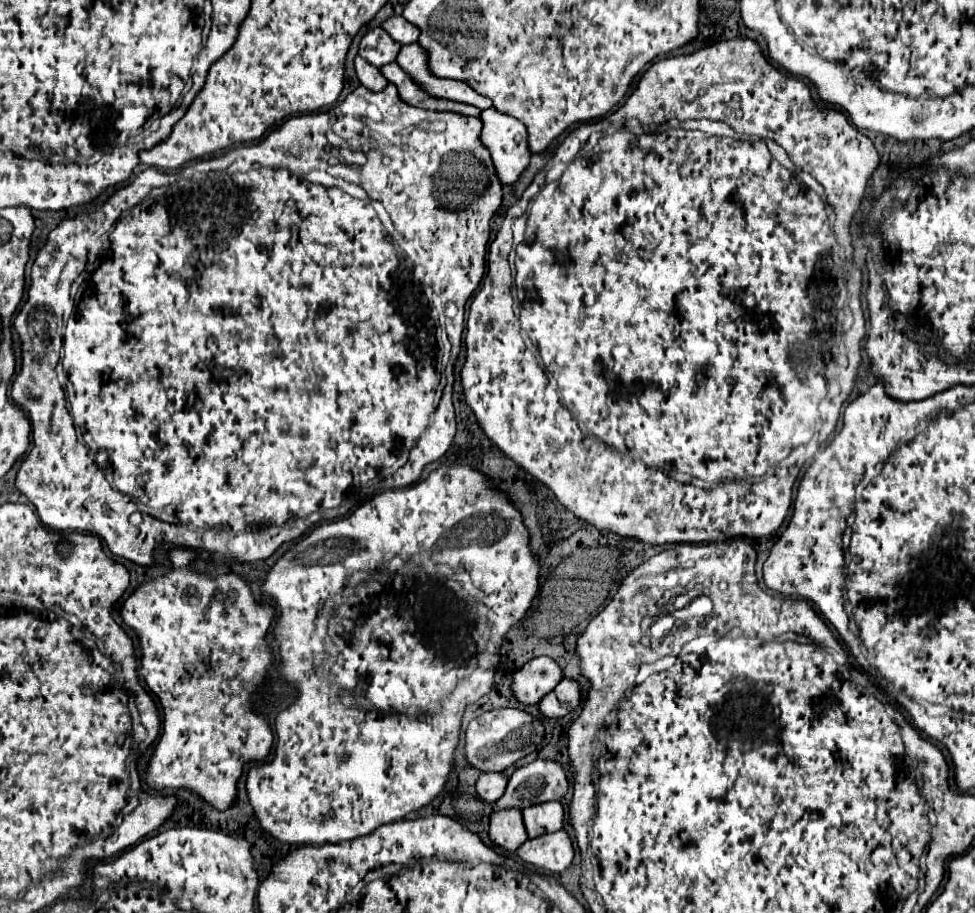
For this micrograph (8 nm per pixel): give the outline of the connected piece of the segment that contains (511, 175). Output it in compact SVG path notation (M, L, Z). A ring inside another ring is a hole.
M492 107L480 113L480 141L490 151L496 175L502 185L514 183L528 167L530 149L526 143L526 127L510 115L498 115Z

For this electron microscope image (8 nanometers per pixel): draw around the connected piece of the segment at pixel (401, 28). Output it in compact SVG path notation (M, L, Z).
M394 15L390 19L386 19L380 25L396 43L400 45L408 45L408 43L416 43L418 41L418 27L414 27L412 23L406 23L400 15Z

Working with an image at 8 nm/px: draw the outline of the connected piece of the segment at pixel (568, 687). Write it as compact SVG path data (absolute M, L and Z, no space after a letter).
M562 679L558 683L558 687L554 687L554 691L550 691L550 695L546 695L538 703L540 715L544 719L560 719L578 707L580 695L582 695L580 683L570 681L570 679Z

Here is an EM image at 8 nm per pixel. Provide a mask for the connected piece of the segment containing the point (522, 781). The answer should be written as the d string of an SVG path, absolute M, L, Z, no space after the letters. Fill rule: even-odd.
M532 761L516 769L506 785L504 795L494 803L492 811L526 809L530 805L560 801L568 791L568 777L556 761Z

